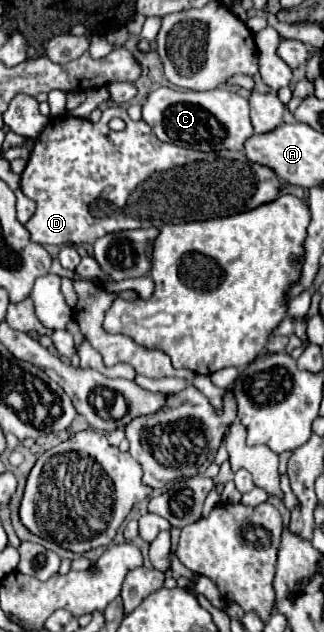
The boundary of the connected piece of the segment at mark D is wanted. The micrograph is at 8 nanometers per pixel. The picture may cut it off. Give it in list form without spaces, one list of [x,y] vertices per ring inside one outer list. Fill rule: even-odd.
[[[111,106],[103,110],[103,116],[97,124],[73,118],[57,116],[51,118],[45,130],[33,144],[31,156],[21,176],[21,190],[27,198],[37,204],[35,214],[25,224],[31,240],[37,244],[93,244],[97,238],[131,228],[161,228],[165,224],[183,224],[193,220],[211,220],[219,216],[231,216],[257,208],[265,202],[277,198],[279,178],[273,170],[259,166],[243,152],[197,152],[175,144],[161,142],[149,124],[133,122],[123,106]],[[111,118],[123,118],[127,130],[113,132],[107,122]]]

